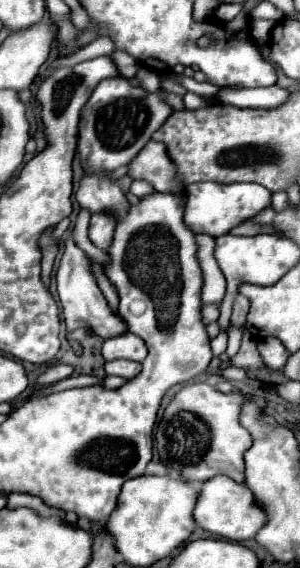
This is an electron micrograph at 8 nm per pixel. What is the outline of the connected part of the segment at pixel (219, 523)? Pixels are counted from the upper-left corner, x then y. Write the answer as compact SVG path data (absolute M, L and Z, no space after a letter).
M215 476L201 484L193 518L197 526L201 526L207 532L215 532L215 536L221 536L233 542L243 542L257 534L257 530L265 522L265 512L255 504L253 494L245 484L237 484L227 476Z

